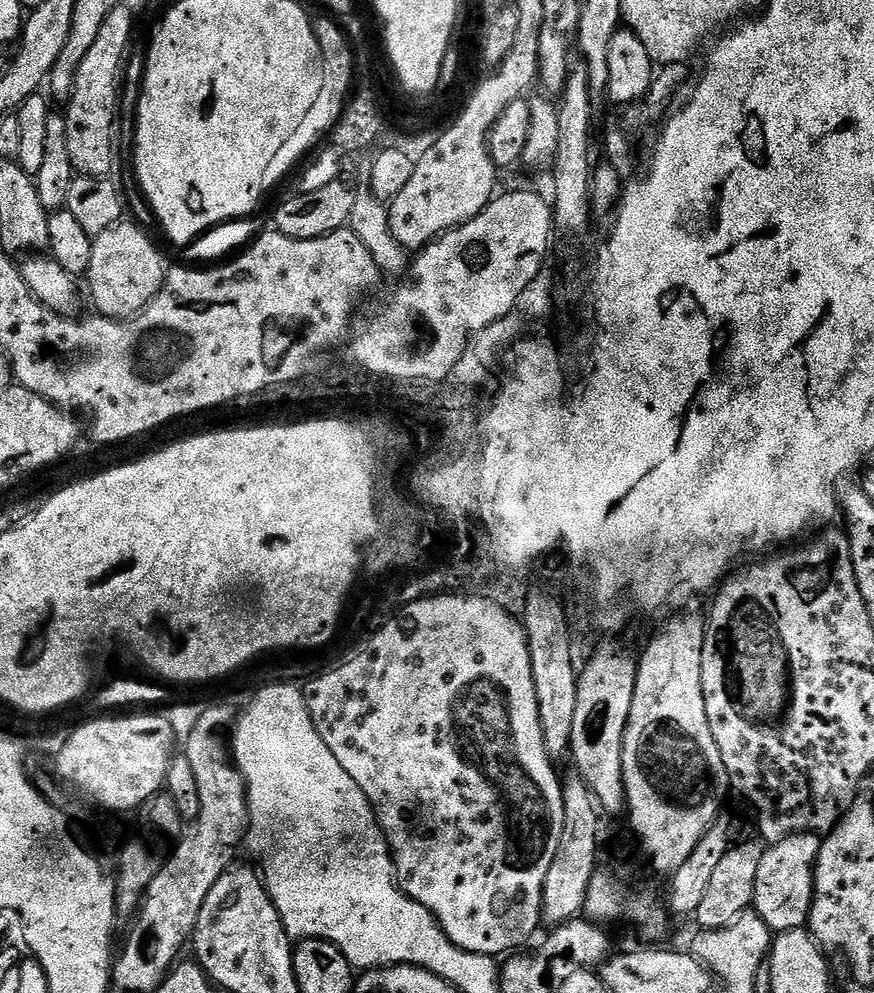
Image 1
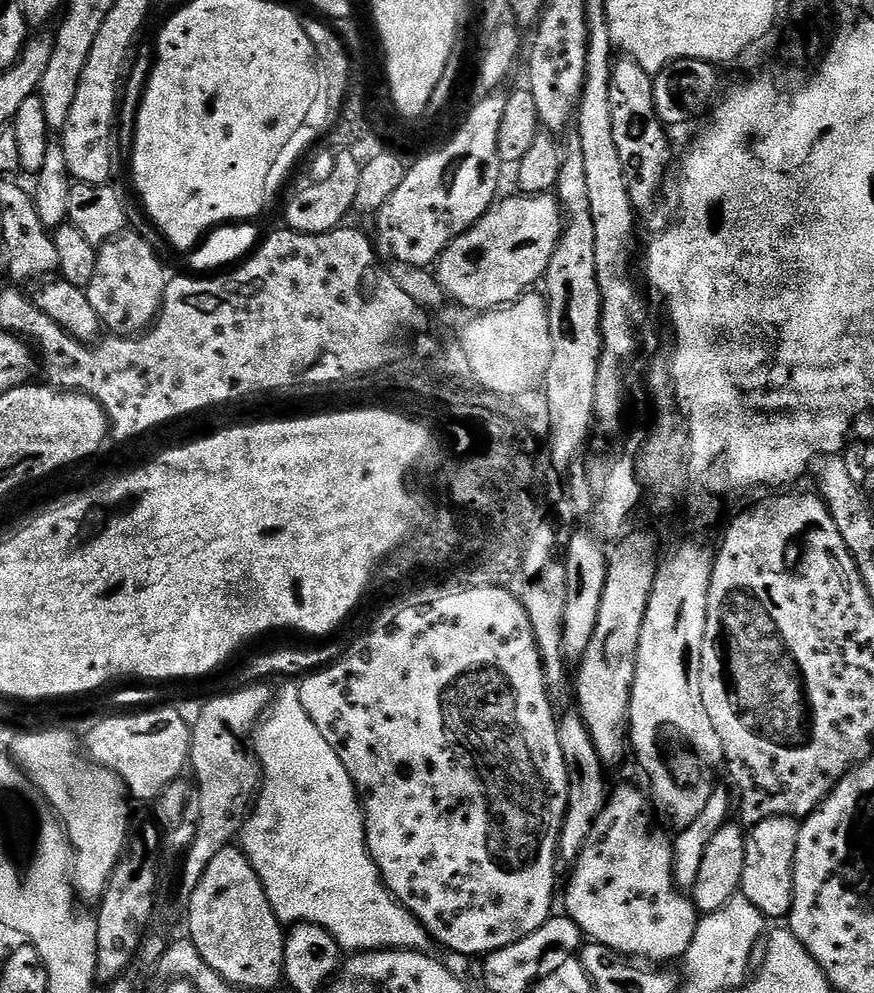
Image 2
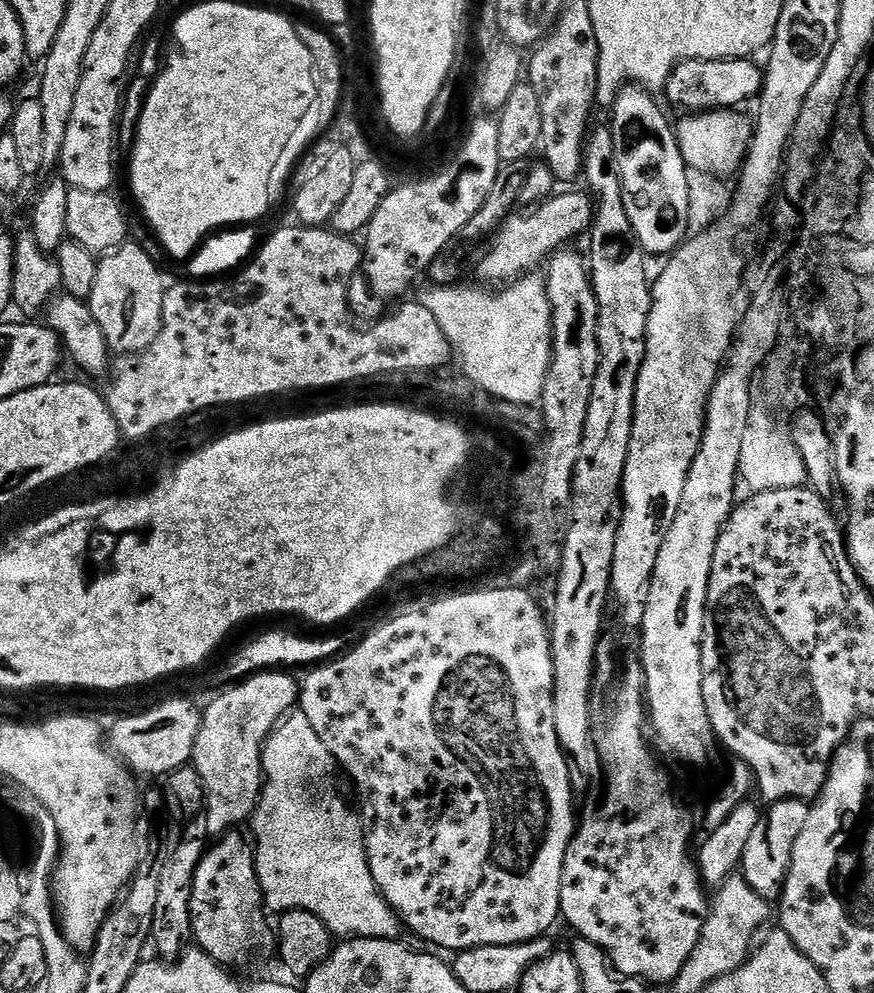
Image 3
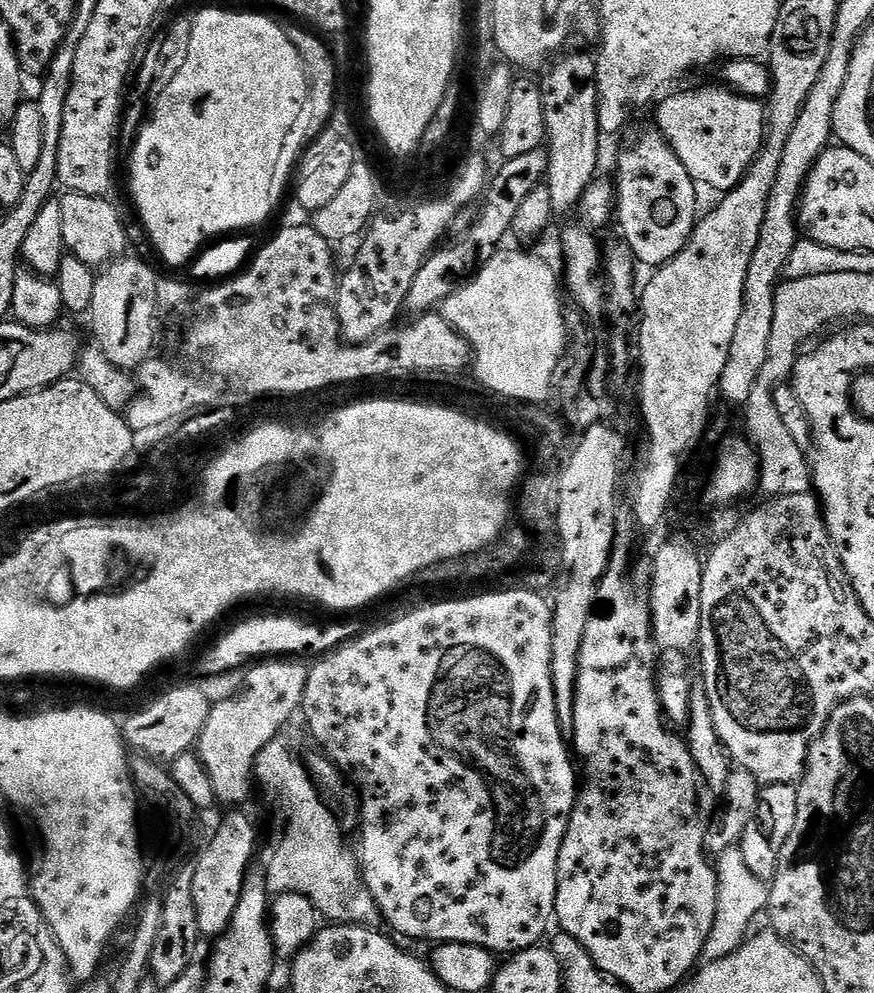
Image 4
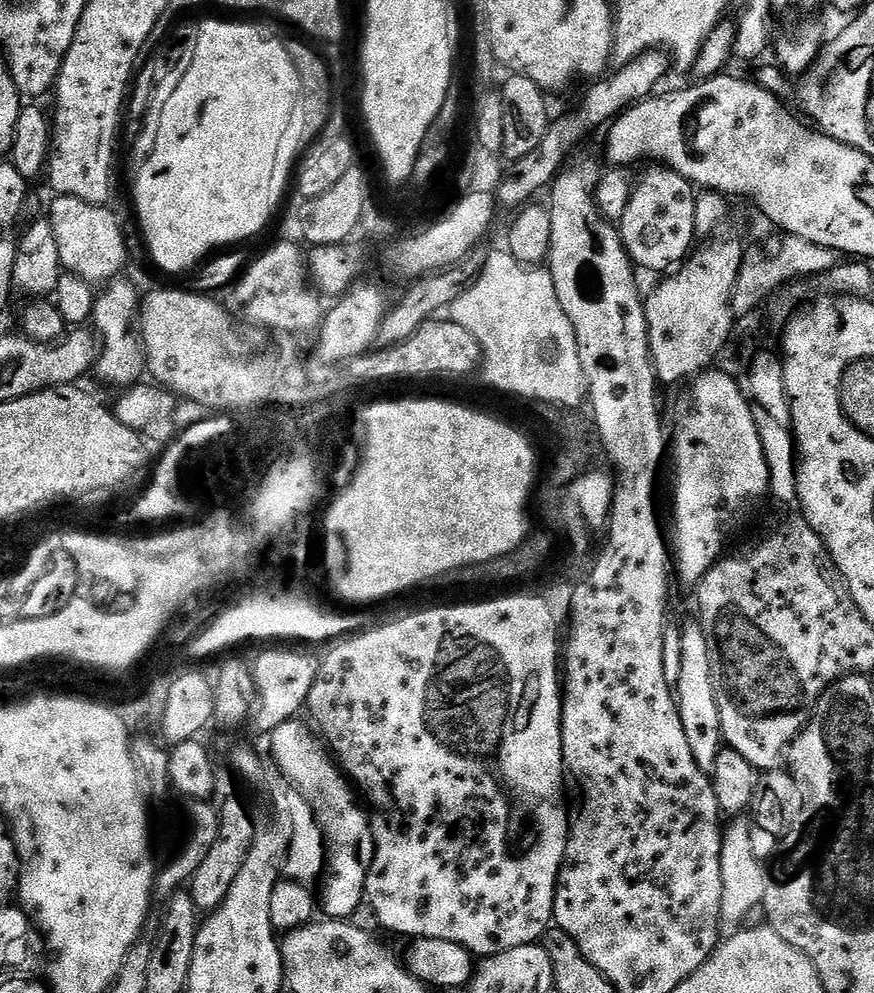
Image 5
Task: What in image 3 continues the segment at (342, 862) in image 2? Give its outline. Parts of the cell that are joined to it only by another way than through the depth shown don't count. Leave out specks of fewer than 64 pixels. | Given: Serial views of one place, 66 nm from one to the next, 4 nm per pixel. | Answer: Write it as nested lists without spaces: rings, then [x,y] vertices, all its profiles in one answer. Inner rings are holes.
[[[296,710],[280,721],[264,744],[264,782],[260,802],[252,813],[250,827],[256,835],[256,877],[260,893],[269,913],[283,914],[290,910],[313,912],[332,931],[336,938],[397,939],[402,923],[394,909],[387,904],[376,888],[368,865],[368,853],[364,851],[365,829],[361,821],[348,809],[348,804],[336,793],[332,776],[338,765],[330,750],[322,746],[322,738],[314,734],[314,726],[303,712]]]

